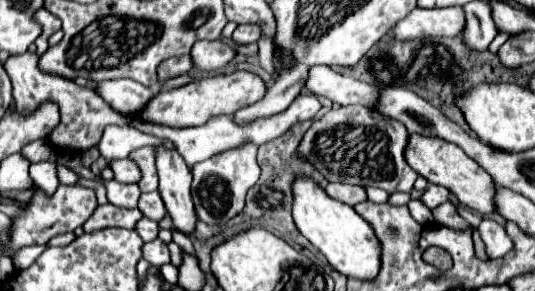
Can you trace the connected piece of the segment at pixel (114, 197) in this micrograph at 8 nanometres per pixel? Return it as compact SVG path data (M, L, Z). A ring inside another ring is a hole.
M116 180L106 182L106 190L108 190L108 202L118 208L136 208L138 198L142 194L138 184L122 184Z

